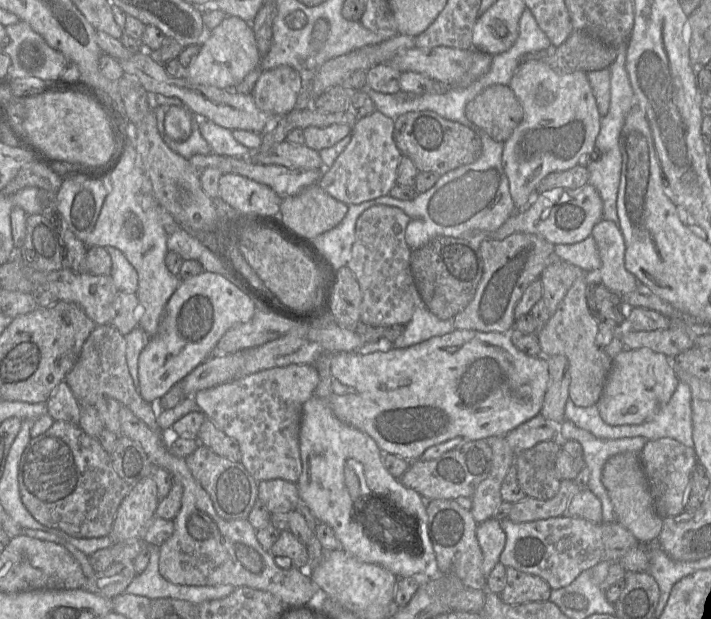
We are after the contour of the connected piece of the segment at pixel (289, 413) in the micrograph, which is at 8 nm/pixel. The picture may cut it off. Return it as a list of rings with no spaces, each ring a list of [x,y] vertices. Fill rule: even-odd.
[[[313,364],[262,370],[193,395],[197,407],[228,436],[239,442],[241,463],[258,482],[282,479],[296,483],[302,473],[299,427],[303,404],[319,383]]]

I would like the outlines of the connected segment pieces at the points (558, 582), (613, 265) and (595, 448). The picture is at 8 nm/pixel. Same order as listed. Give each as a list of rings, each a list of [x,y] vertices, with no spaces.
[[[568,514],[526,523],[514,523],[508,518],[504,518],[499,523],[506,535],[506,542],[500,555],[499,563],[506,568],[512,567],[522,572],[539,576],[548,583],[552,590],[568,586],[583,571],[606,560],[600,524],[594,524],[588,520],[572,517]]]
[[[603,218],[594,226],[591,236],[601,258],[597,280],[619,296],[635,291],[640,283],[625,267],[626,245],[619,226]]]
[[[564,420],[560,425],[558,440],[575,440],[581,444],[583,448],[582,458],[590,470],[588,489],[596,495],[602,504],[602,523],[617,521],[613,504],[601,481],[603,467],[610,457],[620,453],[632,452],[640,455],[648,440],[644,437],[600,439],[567,420]]]

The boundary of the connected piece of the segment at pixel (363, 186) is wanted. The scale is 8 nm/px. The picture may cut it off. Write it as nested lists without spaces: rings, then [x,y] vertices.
[[[377,109],[352,126],[352,137],[330,168],[323,169],[320,187],[346,204],[360,204],[386,196],[396,184],[397,168],[402,156],[394,140],[395,120]]]

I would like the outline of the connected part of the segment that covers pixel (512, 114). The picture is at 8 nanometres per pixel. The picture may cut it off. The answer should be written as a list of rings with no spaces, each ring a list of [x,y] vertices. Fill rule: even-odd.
[[[492,85],[483,90],[465,109],[466,117],[492,139],[505,142],[520,124],[524,113],[509,85]]]

